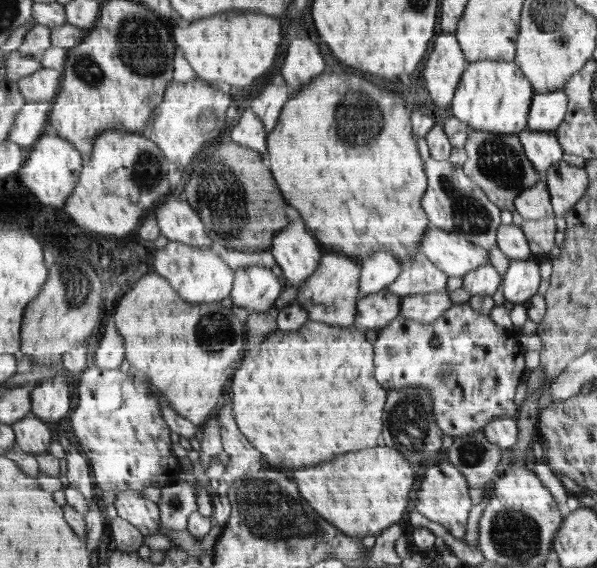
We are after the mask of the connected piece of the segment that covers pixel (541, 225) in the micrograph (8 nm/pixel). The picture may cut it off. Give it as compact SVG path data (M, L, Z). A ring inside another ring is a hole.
M549 217L539 220L524 220L521 228L529 239L532 254L557 253L555 234L557 234L557 220Z

